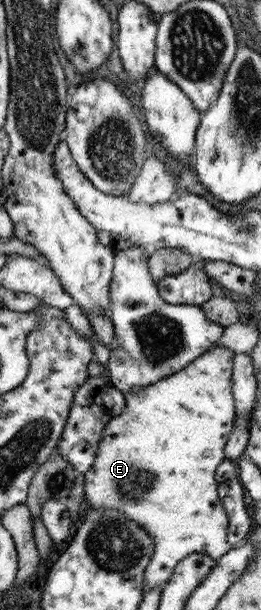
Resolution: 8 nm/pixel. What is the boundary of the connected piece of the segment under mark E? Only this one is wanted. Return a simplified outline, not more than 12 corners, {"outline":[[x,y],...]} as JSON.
{"outline":[[236,354],[123,392],[83,510],[154,540],[143,594],[232,546],[217,467]]}

